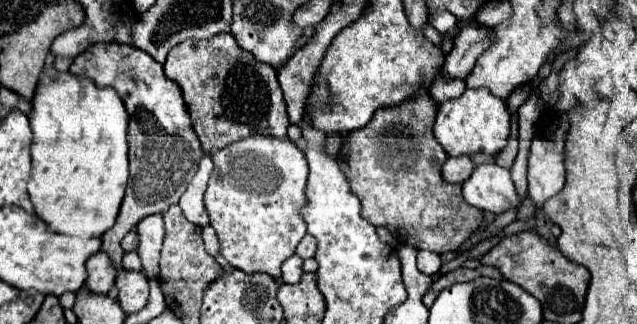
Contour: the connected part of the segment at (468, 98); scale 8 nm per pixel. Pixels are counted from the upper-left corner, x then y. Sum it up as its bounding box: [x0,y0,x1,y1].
[435,90,509,156]

